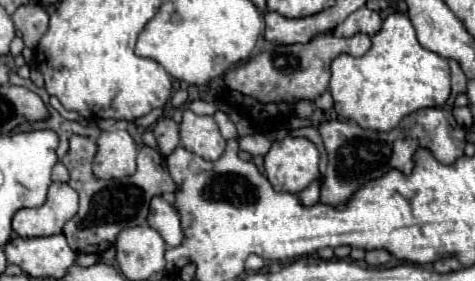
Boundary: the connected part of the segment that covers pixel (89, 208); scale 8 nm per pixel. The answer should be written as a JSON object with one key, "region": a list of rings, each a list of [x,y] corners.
{"region":[[[80,135],[70,137],[70,151],[62,159],[62,163],[70,171],[70,187],[74,187],[80,195],[80,207],[78,207],[78,213],[64,225],[62,235],[66,237],[72,251],[100,255],[102,251],[114,245],[118,231],[136,227],[136,225],[146,225],[150,199],[154,195],[174,193],[176,183],[170,179],[170,173],[166,171],[164,157],[152,147],[140,149],[134,175],[116,179],[116,181],[104,181],[94,177],[92,173],[94,151],[96,151],[96,143],[90,141],[88,137],[80,137]]]}

